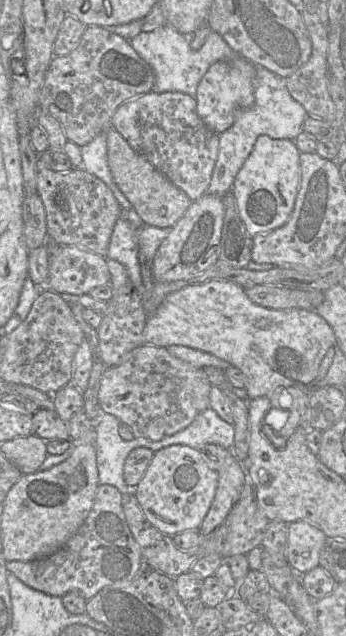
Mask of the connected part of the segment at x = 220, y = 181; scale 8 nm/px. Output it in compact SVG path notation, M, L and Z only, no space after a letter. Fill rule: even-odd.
M256 67L254 104L239 112L233 125L218 134L218 157L206 192L222 197L231 191L235 177L253 150L258 136L267 135L273 139L295 140L303 131L303 124L307 117L305 108L288 92L284 78L266 68Z

